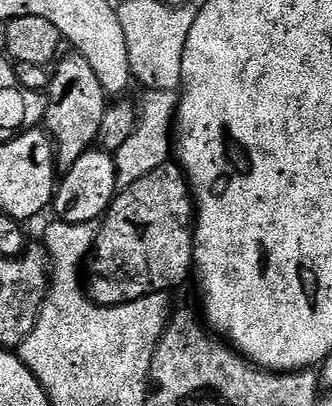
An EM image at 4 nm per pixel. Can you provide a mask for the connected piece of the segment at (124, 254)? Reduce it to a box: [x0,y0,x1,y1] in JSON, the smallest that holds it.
[83,163,195,305]

